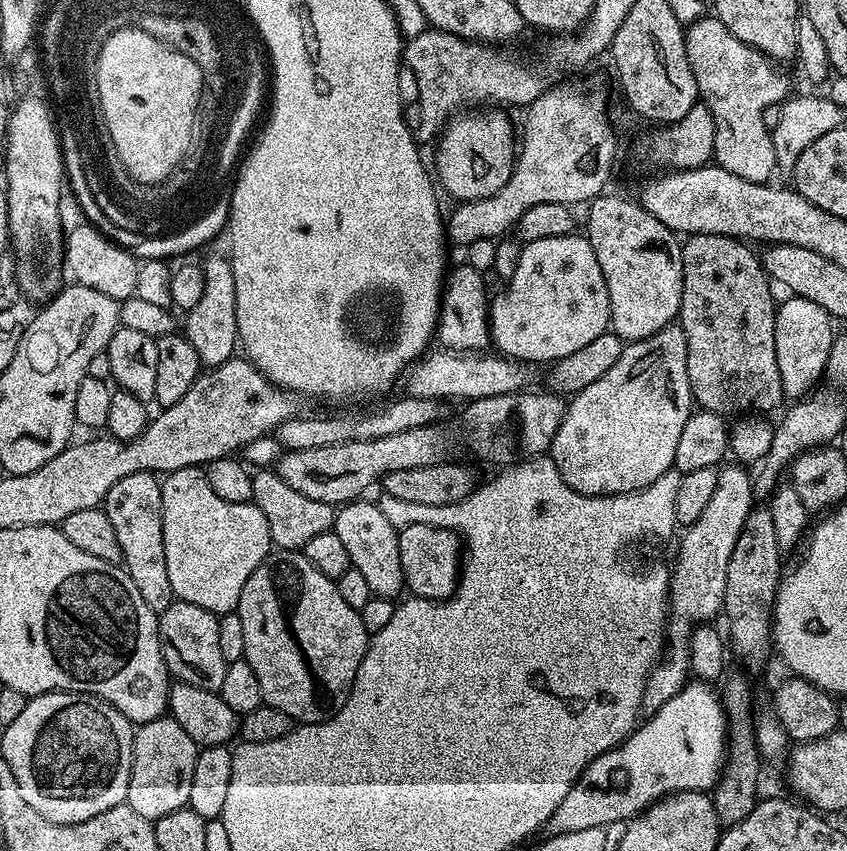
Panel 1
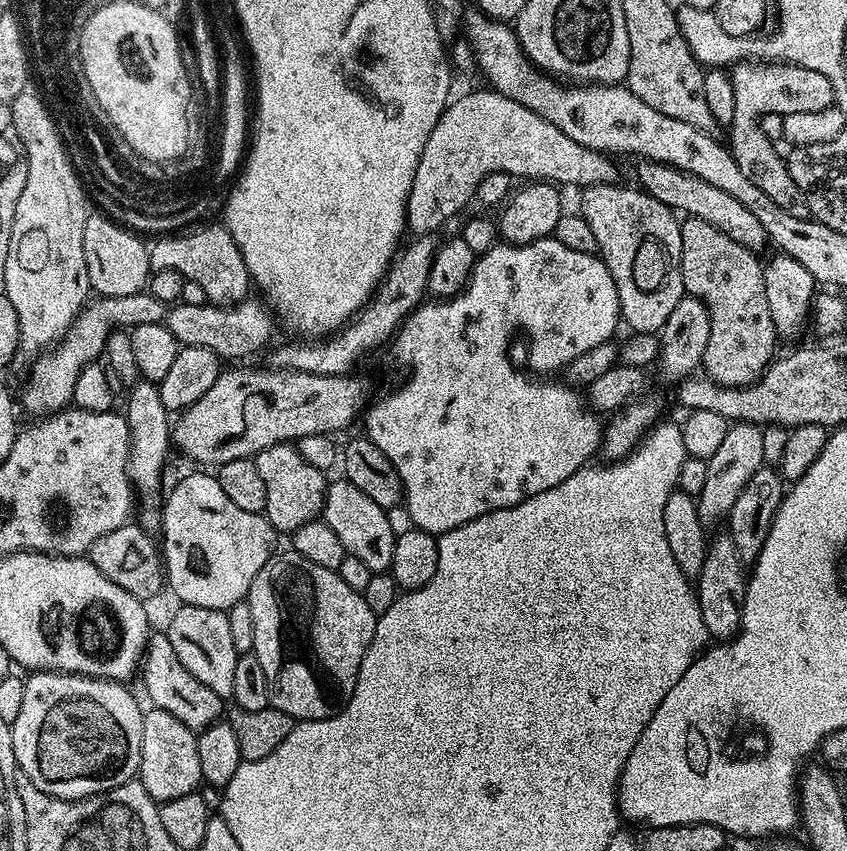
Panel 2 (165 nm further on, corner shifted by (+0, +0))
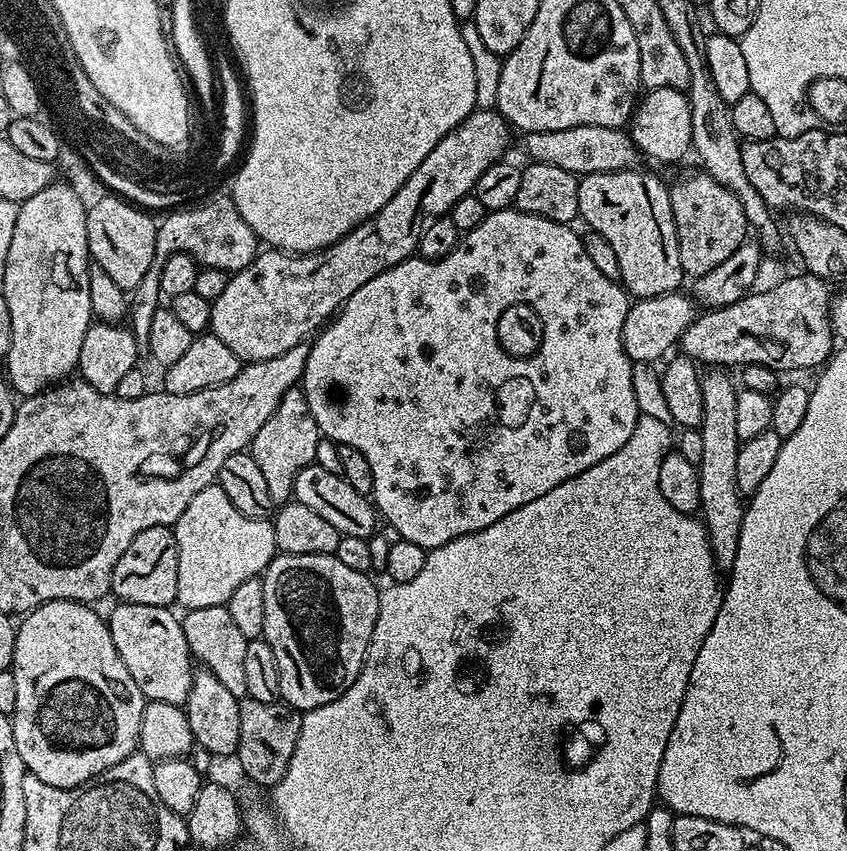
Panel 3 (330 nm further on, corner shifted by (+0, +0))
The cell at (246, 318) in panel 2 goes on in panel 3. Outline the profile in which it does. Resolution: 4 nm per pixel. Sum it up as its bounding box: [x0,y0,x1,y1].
[211,111,510,362]

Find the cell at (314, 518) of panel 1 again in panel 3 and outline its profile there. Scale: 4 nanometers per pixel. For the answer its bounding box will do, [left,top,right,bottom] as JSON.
[250,390,321,505]

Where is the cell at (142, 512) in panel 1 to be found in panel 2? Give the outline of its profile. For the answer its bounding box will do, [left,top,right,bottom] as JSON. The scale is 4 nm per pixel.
[126,378,170,534]

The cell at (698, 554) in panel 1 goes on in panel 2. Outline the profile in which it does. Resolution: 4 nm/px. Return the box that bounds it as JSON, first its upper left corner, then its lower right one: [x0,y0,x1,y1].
[695,423,765,526]

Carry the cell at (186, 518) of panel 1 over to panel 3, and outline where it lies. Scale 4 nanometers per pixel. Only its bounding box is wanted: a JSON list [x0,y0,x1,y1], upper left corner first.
[174,482,278,610]

